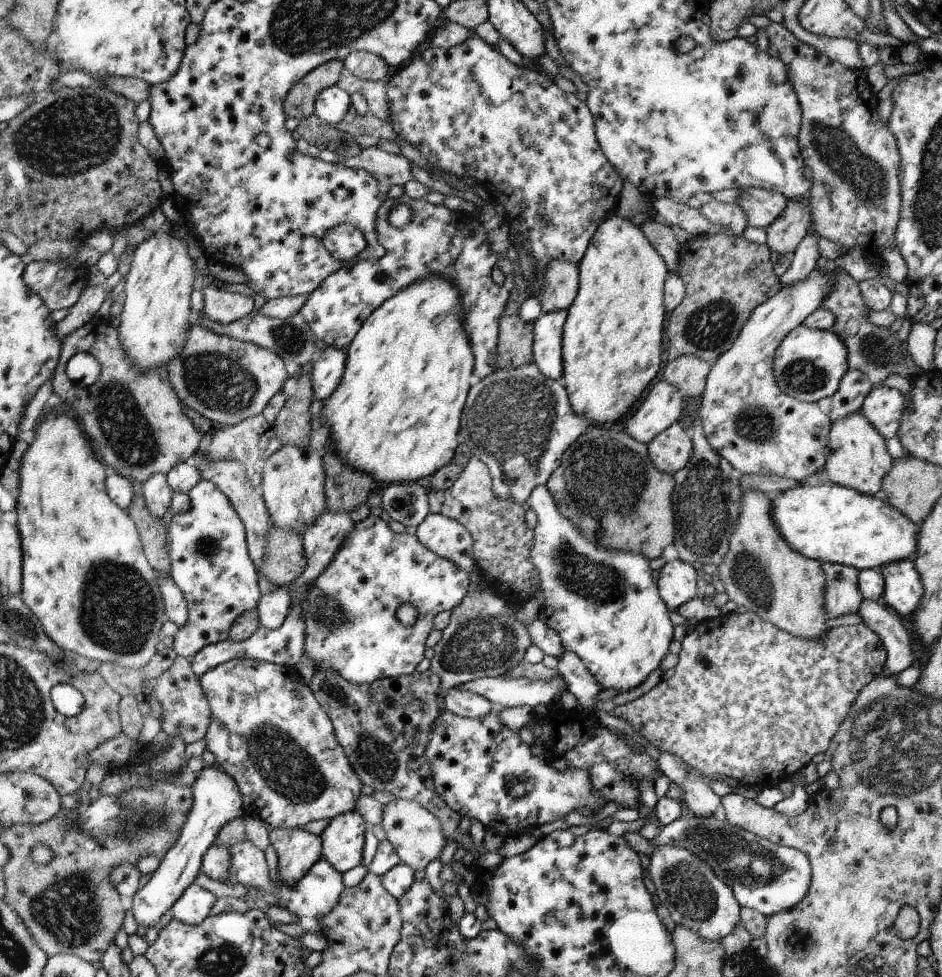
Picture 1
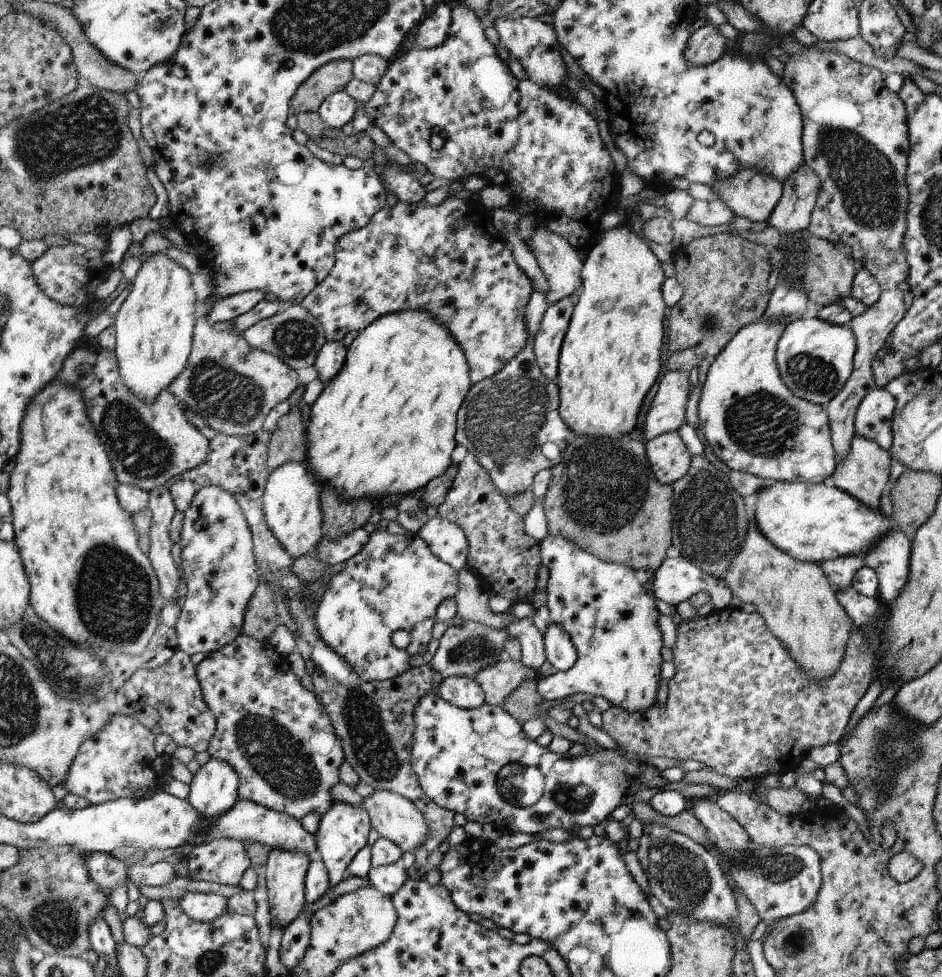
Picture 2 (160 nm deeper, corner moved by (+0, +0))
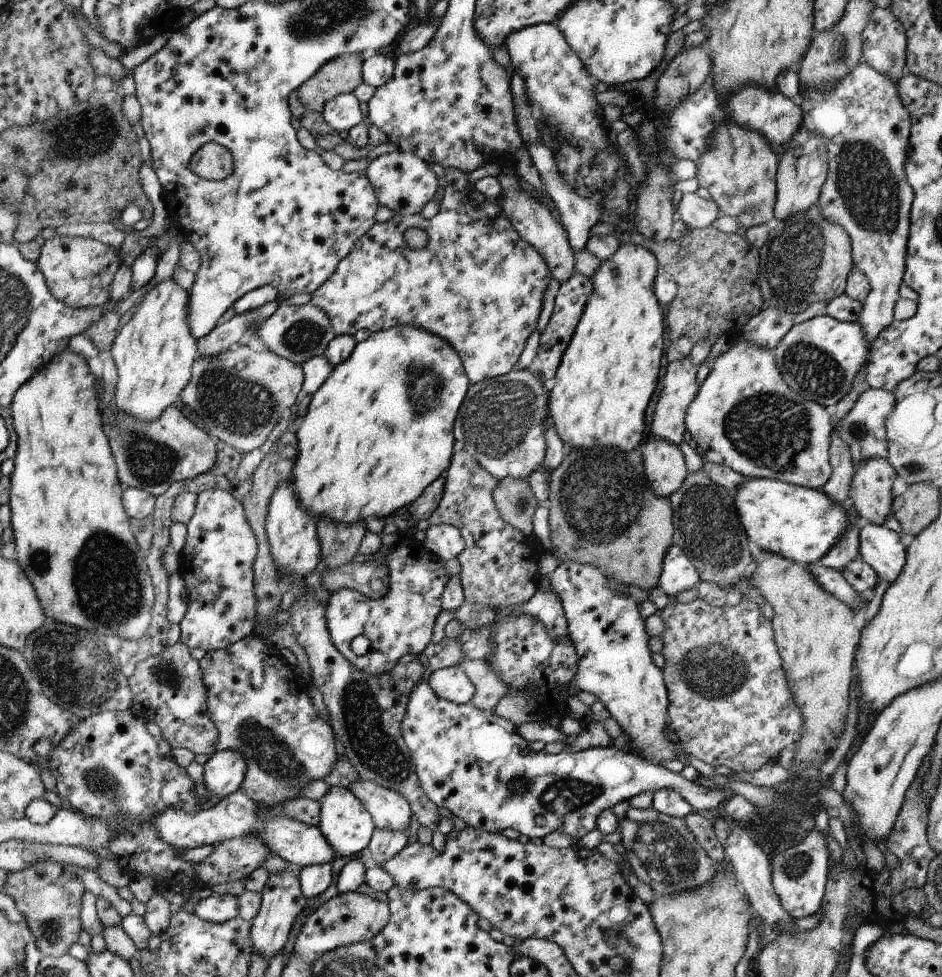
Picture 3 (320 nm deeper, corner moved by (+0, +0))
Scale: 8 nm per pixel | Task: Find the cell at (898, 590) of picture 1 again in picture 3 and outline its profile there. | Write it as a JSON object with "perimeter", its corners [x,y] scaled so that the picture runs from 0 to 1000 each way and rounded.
{"perimeter":[[[915,535],[914,539],[913,571],[930,585],[933,595],[950,597],[962,577],[963,562],[955,553],[955,547],[927,535]]]}

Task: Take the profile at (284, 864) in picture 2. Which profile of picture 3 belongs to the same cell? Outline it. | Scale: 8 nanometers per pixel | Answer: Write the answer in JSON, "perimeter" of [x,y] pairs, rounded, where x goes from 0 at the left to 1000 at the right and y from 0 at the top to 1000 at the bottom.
{"perimeter":[[[311,887],[295,895],[287,895],[277,913],[277,929],[274,937],[266,943],[269,947],[266,956],[272,975],[282,983],[301,971],[310,948],[312,948],[312,942],[323,932],[325,923],[327,923],[322,915],[316,892],[316,888]]]}

